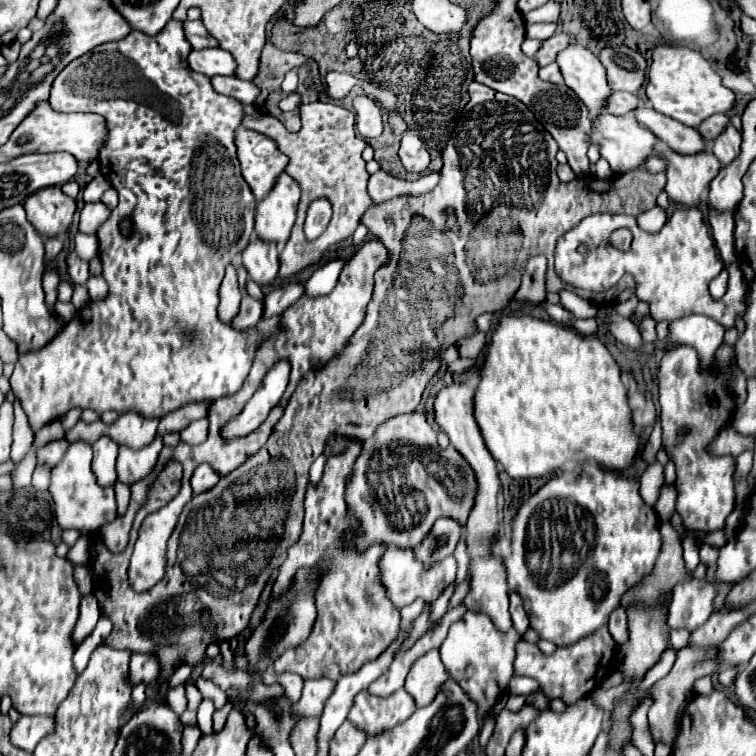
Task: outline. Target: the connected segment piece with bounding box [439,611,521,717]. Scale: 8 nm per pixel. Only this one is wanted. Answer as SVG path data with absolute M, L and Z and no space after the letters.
M467 611L465 617L451 625L447 639L441 645L441 659L447 665L451 677L469 693L469 697L479 707L479 717L485 715L489 707L493 707L507 691L507 683L513 677L513 657L515 657L515 643L521 639L519 633L509 631L507 635L499 633L491 619L483 613Z

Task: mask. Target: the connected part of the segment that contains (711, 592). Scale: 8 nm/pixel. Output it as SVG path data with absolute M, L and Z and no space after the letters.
M689 579L679 581L673 587L673 599L669 605L669 619L667 619L669 627L671 629L685 627L693 631L699 625L703 625L713 611L711 607L713 597L715 597L715 589L707 581L703 583Z

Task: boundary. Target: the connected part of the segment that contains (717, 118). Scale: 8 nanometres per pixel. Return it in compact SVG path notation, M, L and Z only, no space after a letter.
M711 115L707 117L705 121L701 121L695 129L701 133L701 137L711 143L719 131L723 131L723 127L729 123L729 117L727 115Z

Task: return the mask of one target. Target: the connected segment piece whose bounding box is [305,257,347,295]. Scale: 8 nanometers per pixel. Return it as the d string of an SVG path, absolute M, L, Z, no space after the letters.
M331 259L327 263L321 263L313 275L307 279L307 285L305 285L305 295L327 295L337 279L339 279L339 273L343 269L343 265L347 263L347 259Z

